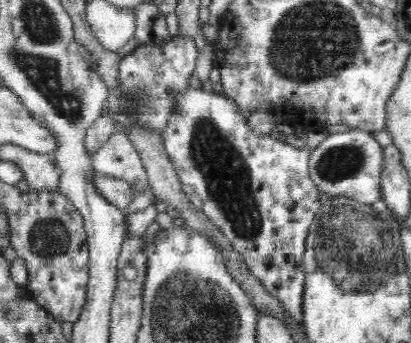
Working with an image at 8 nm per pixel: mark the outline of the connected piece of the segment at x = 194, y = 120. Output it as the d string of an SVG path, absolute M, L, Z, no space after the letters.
M203 89L193 91L194 99L179 99L175 104L175 109L180 104L183 114L172 115L167 127L159 132L165 151L171 158L179 180L193 187L194 194L203 201L202 212L223 232L233 249L241 254L250 274L282 304L284 313L291 320L302 324L305 283L303 256L322 193L309 176L311 149L308 146L293 148L289 142L285 144L273 136L253 131L247 124L247 116L239 111L235 99L227 95L219 96Z

